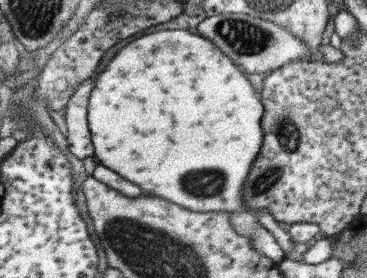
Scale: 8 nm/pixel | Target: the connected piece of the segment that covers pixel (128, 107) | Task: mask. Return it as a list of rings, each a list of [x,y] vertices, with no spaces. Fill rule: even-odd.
[[[175,29],[175,31],[157,31],[151,35],[145,35],[133,43],[129,43],[127,47],[123,47],[121,51],[117,51],[117,55],[111,59],[111,63],[105,67],[105,71],[99,75],[97,79],[97,87],[91,95],[91,107],[89,107],[89,123],[91,123],[91,135],[93,135],[93,143],[95,143],[95,153],[97,158],[101,159],[101,163],[113,171],[117,171],[119,175],[123,175],[125,179],[141,185],[145,191],[151,191],[153,196],[159,196],[184,208],[208,212],[208,211],[238,211],[238,212],[251,212],[255,214],[259,221],[276,237],[279,245],[283,248],[286,255],[289,255],[291,249],[297,249],[297,242],[293,236],[287,231],[288,226],[282,222],[277,221],[273,214],[268,209],[252,209],[244,204],[243,183],[249,177],[249,171],[261,151],[263,145],[263,129],[261,129],[261,119],[266,113],[266,108],[262,99],[257,97],[255,87],[251,85],[251,81],[247,79],[247,75],[227,57],[223,55],[221,49],[217,49],[209,39],[183,31],[183,29]]]

